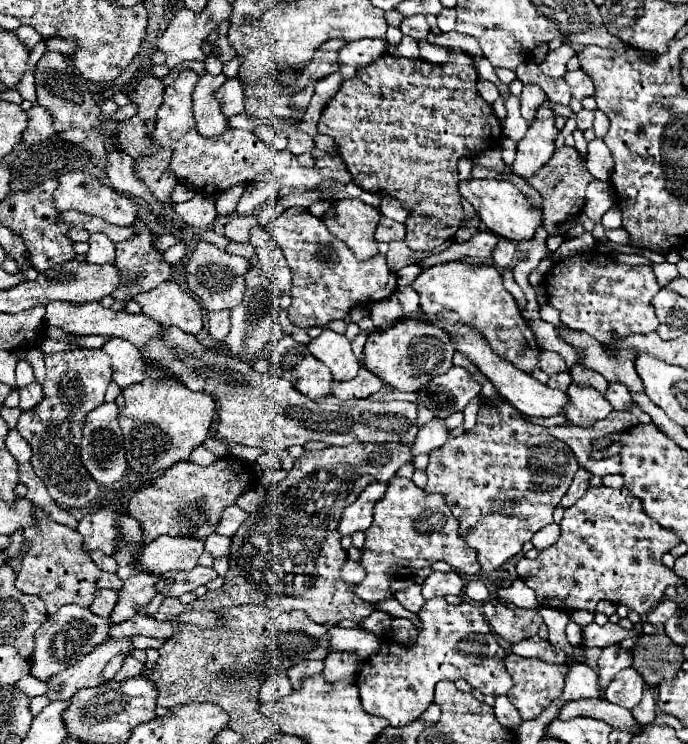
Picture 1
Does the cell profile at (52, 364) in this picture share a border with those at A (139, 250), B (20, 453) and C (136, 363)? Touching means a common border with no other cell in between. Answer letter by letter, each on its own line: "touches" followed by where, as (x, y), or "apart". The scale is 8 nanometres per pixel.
A: apart
B: touches (27, 441)
C: touches (111, 361)

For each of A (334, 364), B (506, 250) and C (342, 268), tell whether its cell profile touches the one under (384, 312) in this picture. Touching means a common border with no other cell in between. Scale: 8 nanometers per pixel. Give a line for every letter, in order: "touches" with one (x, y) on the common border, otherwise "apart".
A: apart
B: apart
C: touches (383, 298)

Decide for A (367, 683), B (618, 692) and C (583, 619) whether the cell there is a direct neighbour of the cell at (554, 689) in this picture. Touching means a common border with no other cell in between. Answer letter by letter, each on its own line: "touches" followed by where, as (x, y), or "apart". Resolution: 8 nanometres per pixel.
A: touches (508, 674)
B: apart
C: apart

